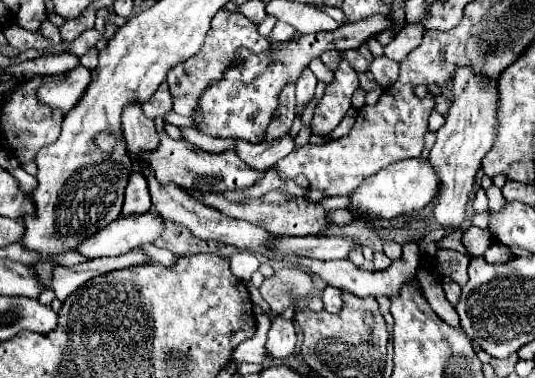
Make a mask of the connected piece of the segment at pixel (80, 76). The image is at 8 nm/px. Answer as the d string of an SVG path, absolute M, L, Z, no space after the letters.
M77 66L71 72L67 72L63 82L49 82L41 86L37 96L43 104L59 108L63 110L63 114L67 114L67 110L71 110L71 106L79 102L89 82L91 82L91 70L85 66Z

